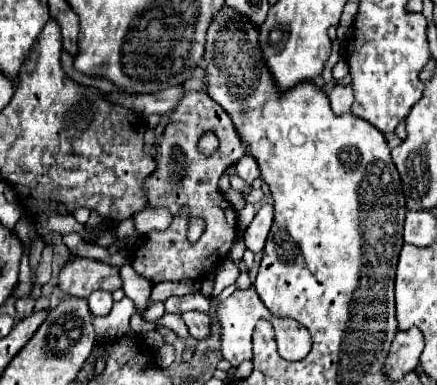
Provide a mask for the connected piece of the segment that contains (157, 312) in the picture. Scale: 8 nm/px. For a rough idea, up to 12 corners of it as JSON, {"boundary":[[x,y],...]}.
{"boundary":[[162,302],[150,306],[142,314],[148,322],[158,322],[164,316]]}

